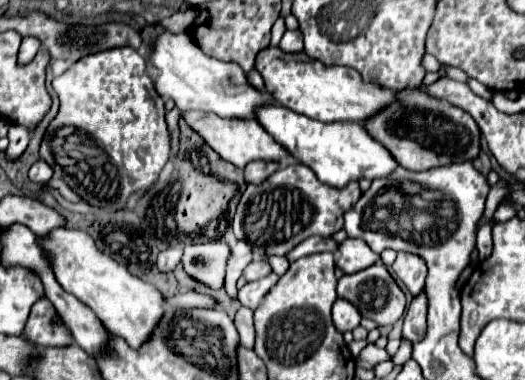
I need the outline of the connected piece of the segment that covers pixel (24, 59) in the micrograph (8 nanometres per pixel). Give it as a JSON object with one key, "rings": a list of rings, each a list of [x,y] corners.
{"rings":[[[22,38],[22,46],[20,46],[20,52],[18,52],[20,64],[32,62],[38,50],[40,50],[40,42],[36,38]]]}

